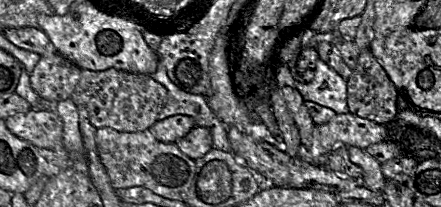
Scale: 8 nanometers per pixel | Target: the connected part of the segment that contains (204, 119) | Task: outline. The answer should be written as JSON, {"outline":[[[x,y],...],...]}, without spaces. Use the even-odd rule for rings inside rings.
{"outline":[[[161,62],[158,63],[157,70],[152,77],[168,91],[167,103],[159,113],[158,120],[165,120],[176,115],[192,117],[197,126],[209,129],[214,148],[224,152],[232,152],[226,125],[210,109],[207,99],[203,95],[190,94],[177,87],[169,79]]]}

